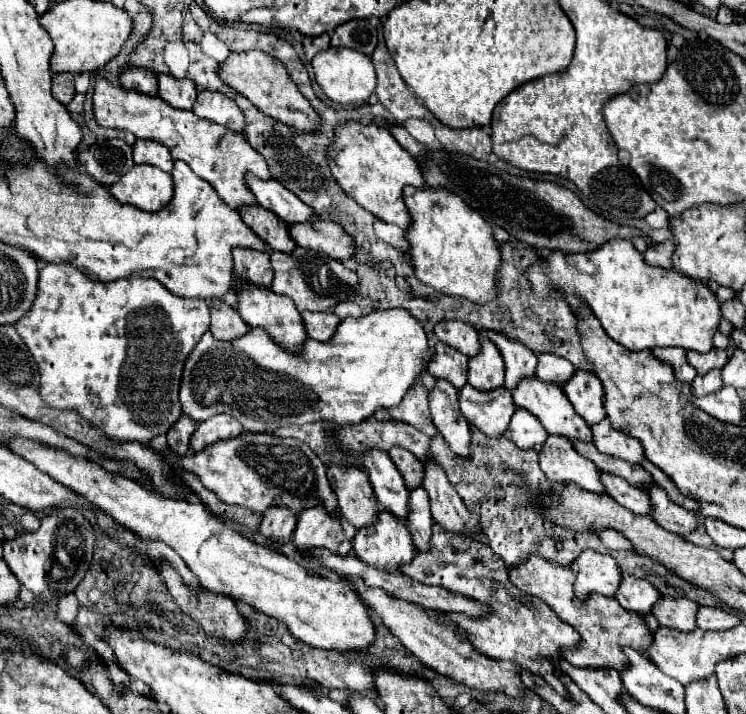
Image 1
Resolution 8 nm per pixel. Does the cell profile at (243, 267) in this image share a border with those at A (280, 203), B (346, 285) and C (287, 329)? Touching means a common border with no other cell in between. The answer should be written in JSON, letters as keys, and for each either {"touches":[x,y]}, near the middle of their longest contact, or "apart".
{"A":"apart","B":{"touches":[271,269]},"C":{"touches":[253,284]}}

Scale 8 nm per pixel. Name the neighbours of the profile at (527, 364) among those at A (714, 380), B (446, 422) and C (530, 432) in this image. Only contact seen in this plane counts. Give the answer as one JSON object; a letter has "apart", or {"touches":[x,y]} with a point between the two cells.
{"A":"apart","B":"apart","C":"apart"}

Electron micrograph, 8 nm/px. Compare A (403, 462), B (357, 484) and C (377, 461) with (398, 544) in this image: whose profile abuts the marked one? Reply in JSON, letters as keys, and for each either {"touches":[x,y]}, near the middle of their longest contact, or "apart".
{"A":"apart","B":{"touches":[372,523]},"C":{"touches":[394,516]}}

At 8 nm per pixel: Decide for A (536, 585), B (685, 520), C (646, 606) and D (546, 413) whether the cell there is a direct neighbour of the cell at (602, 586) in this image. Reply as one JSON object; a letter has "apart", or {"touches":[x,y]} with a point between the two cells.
{"A":{"touches":[590,595]},"B":"apart","C":{"touches":[619,585]},"D":"apart"}

